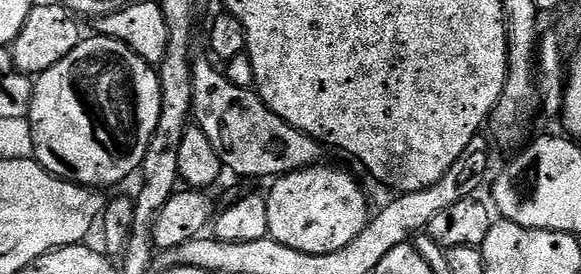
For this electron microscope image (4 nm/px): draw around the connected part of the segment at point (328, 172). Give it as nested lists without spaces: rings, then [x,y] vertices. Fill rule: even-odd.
[[[325,167],[301,168],[297,172],[288,172],[286,176],[278,176],[272,181],[273,189],[265,196],[268,239],[283,246],[291,246],[291,250],[303,250],[303,254],[331,254],[331,250],[343,250],[347,242],[359,238],[359,234],[369,225],[371,219],[369,200],[351,173],[344,172],[341,168]]]

